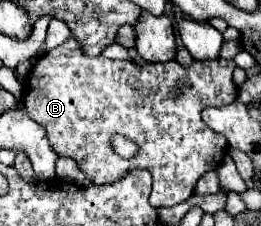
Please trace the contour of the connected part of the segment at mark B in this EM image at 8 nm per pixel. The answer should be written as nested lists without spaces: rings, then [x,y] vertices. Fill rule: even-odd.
[[[70,35],[68,41],[36,59],[32,71],[24,79],[22,103],[28,115],[46,129],[46,137],[52,149],[58,155],[72,157],[96,185],[118,181],[134,169],[146,169],[154,179],[150,203],[156,205],[156,209],[174,207],[194,193],[196,181],[206,171],[210,171],[210,163],[214,169],[222,161],[228,143],[224,141],[224,135],[204,125],[204,121],[200,119],[200,111],[206,105],[226,105],[238,97],[238,87],[232,81],[234,67],[234,61],[226,59],[194,61],[190,67],[180,67],[180,63],[176,61],[136,65],[132,61],[106,59],[104,55],[88,57],[84,49],[80,49],[76,37]],[[114,131],[124,133],[138,143],[140,151],[136,157],[132,157],[130,161],[116,161],[116,153],[110,147],[110,133]]]

